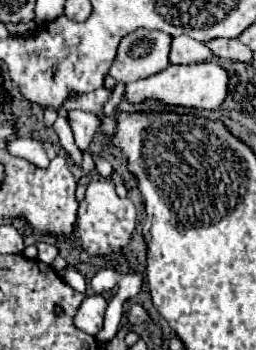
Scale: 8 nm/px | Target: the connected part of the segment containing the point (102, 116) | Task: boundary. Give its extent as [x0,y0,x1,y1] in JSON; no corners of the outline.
[66,87,112,123]

